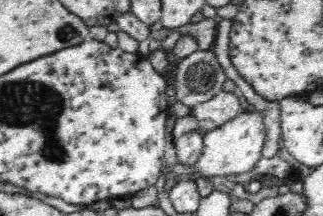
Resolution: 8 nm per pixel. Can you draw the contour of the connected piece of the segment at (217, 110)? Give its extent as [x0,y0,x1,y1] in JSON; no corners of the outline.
[192,91,242,131]

